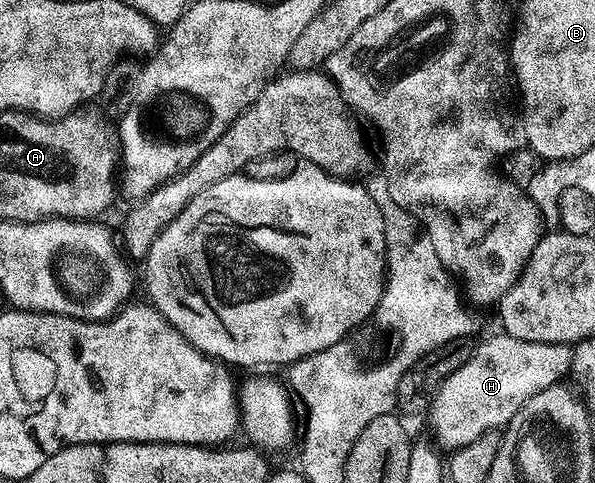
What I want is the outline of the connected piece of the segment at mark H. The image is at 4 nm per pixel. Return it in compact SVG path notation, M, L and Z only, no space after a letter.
M503 333L490 336L485 343L477 342L470 361L466 361L462 369L454 369L454 373L442 381L438 393L432 398L430 416L432 415L432 429L436 433L435 442L444 449L457 449L482 437L482 433L507 427L514 413L518 413L518 409L522 409L530 397L542 393L542 389L550 389L550 385L561 382L565 378L564 374L573 370L573 354L574 347L570 343L518 341Z

